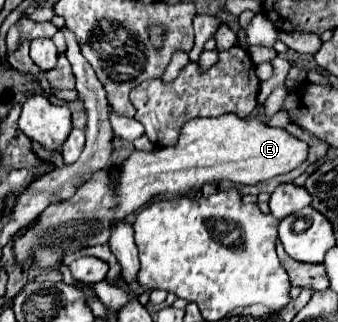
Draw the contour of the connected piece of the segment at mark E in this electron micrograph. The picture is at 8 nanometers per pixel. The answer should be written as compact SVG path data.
M236 114L218 118L194 118L184 124L178 144L172 148L156 148L152 152L134 150L132 156L120 166L118 182L112 182L108 170L96 172L78 192L60 204L48 206L34 228L28 228L22 238L16 240L16 260L22 264L32 256L38 268L58 268L62 258L74 254L86 246L106 244L110 228L118 220L124 220L130 212L142 208L154 196L182 196L192 190L200 190L208 182L230 180L234 184L258 184L274 176L288 174L298 168L308 154L308 144L290 136L282 128L270 128L258 118L240 120Z

